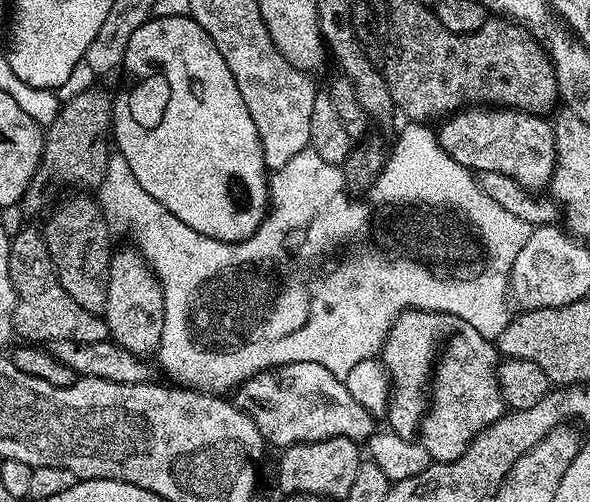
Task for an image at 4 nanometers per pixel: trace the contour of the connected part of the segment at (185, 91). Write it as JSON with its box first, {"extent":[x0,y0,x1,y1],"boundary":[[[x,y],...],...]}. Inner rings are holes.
{"extent":[111,16,270,242],"boundary":[[[167,16],[166,18],[151,17],[141,28],[131,36],[127,43],[123,71],[125,70],[125,83],[121,91],[116,92],[113,102],[113,116],[111,138],[115,143],[116,153],[131,164],[131,172],[135,172],[135,180],[147,192],[147,196],[155,196],[171,216],[183,220],[187,228],[195,228],[208,238],[220,242],[242,242],[252,236],[264,220],[269,208],[269,179],[270,175],[265,168],[263,160],[263,144],[259,144],[259,132],[255,129],[255,120],[251,120],[251,112],[247,112],[247,104],[243,104],[243,96],[239,96],[239,84],[235,84],[235,76],[231,76],[231,68],[223,61],[219,48],[215,48],[215,40],[203,32],[203,28],[191,16]]]}

